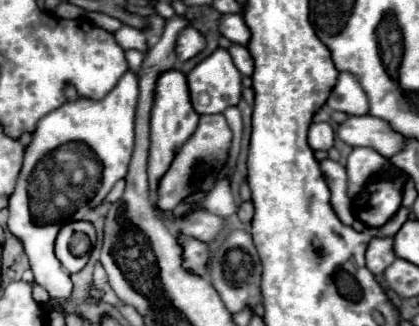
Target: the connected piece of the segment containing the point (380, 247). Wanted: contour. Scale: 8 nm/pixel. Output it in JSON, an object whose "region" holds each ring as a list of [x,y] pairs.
{"region":[[[373,237],[367,245],[367,267],[373,275],[379,275],[385,271],[387,263],[393,263],[397,259],[393,251],[393,237]]]}

